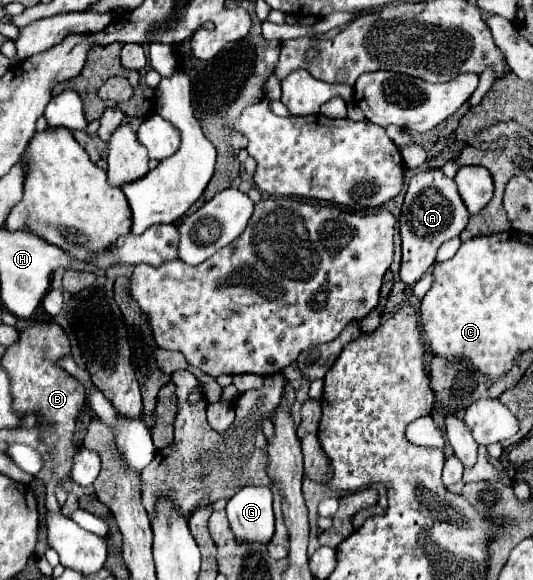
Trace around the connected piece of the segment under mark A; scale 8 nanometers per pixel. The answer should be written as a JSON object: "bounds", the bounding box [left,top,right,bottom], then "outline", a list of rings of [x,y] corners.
{"bounds":[400,170,468,284],"outline":[[[424,170],[412,176],[406,192],[406,200],[400,214],[402,232],[402,270],[400,278],[406,284],[416,284],[424,272],[434,264],[436,250],[446,240],[460,236],[468,224],[468,208],[458,192],[458,186],[442,170]]]}

